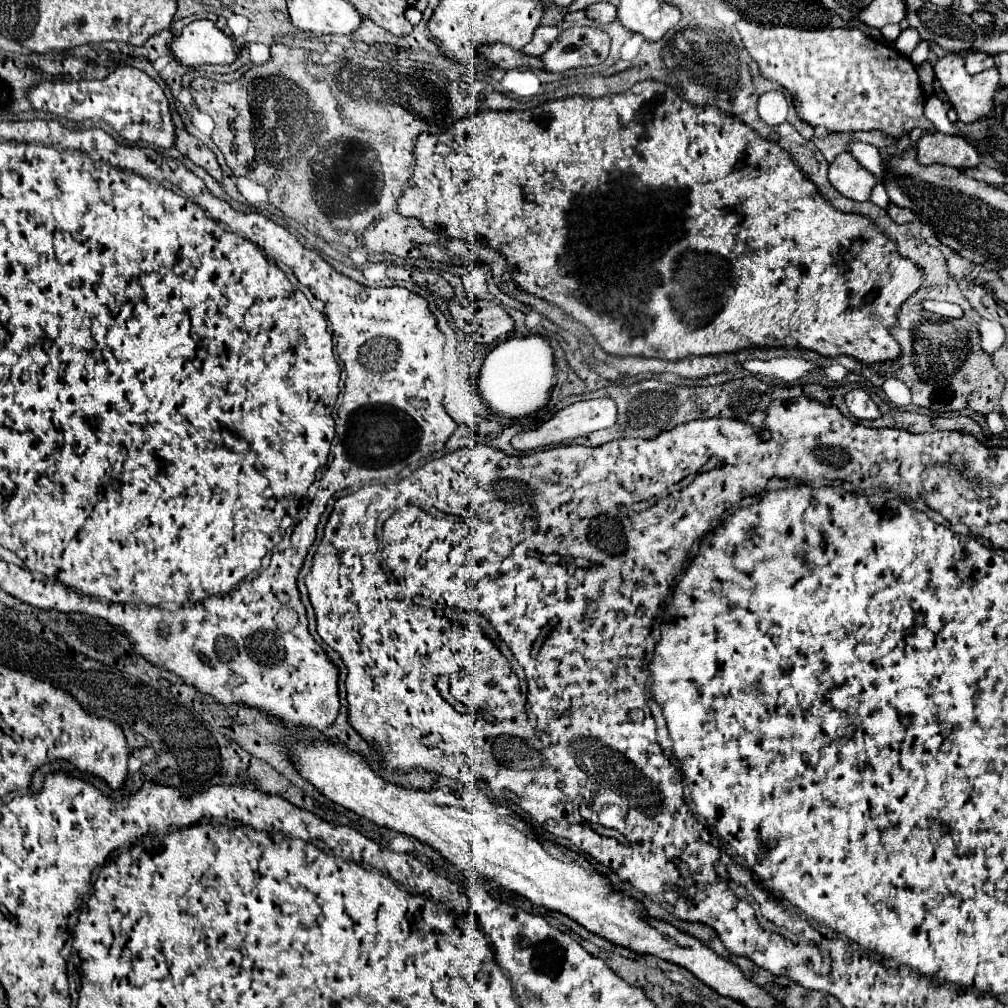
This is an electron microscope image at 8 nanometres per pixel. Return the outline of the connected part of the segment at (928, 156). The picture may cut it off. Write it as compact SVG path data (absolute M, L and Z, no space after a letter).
M924 134L916 146L916 158L922 166L944 164L956 168L976 168L980 164L980 156L972 144L964 138L950 134Z

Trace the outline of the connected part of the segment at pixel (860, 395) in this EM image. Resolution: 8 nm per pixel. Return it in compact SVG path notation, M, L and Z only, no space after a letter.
M864 390L848 392L846 394L846 406L856 418L862 418L862 420L876 420L882 416L876 402Z

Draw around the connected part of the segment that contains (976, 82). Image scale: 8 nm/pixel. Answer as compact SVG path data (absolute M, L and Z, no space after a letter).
M948 54L936 62L934 72L936 72L936 78L940 80L940 86L946 92L950 104L956 108L960 122L966 122L966 124L978 122L990 114L990 110L994 108L994 96L1000 90L1000 76L998 76L996 68L970 76L964 68L964 58L960 54Z

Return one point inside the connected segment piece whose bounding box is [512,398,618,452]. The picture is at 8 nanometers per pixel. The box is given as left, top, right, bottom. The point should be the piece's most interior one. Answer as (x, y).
(587, 416)

